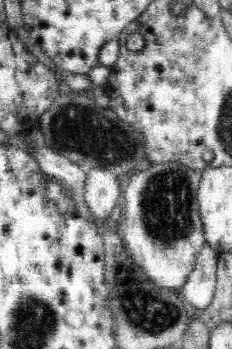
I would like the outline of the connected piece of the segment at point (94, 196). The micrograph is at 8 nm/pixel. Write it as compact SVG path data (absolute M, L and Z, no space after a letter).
M94 167L87 171L82 186L85 202L99 221L111 223L109 215L116 207L123 189L120 180L121 177L115 176L110 170Z

